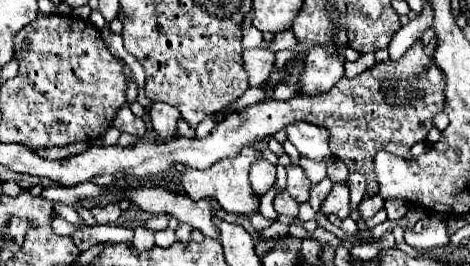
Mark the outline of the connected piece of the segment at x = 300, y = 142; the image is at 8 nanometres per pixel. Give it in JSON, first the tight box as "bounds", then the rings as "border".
{"bounds":[285,122,331,162],"border":[[[295,122],[285,128],[287,140],[305,156],[315,162],[327,162],[331,160],[329,150],[329,132],[323,128],[309,124],[309,122]]]}

